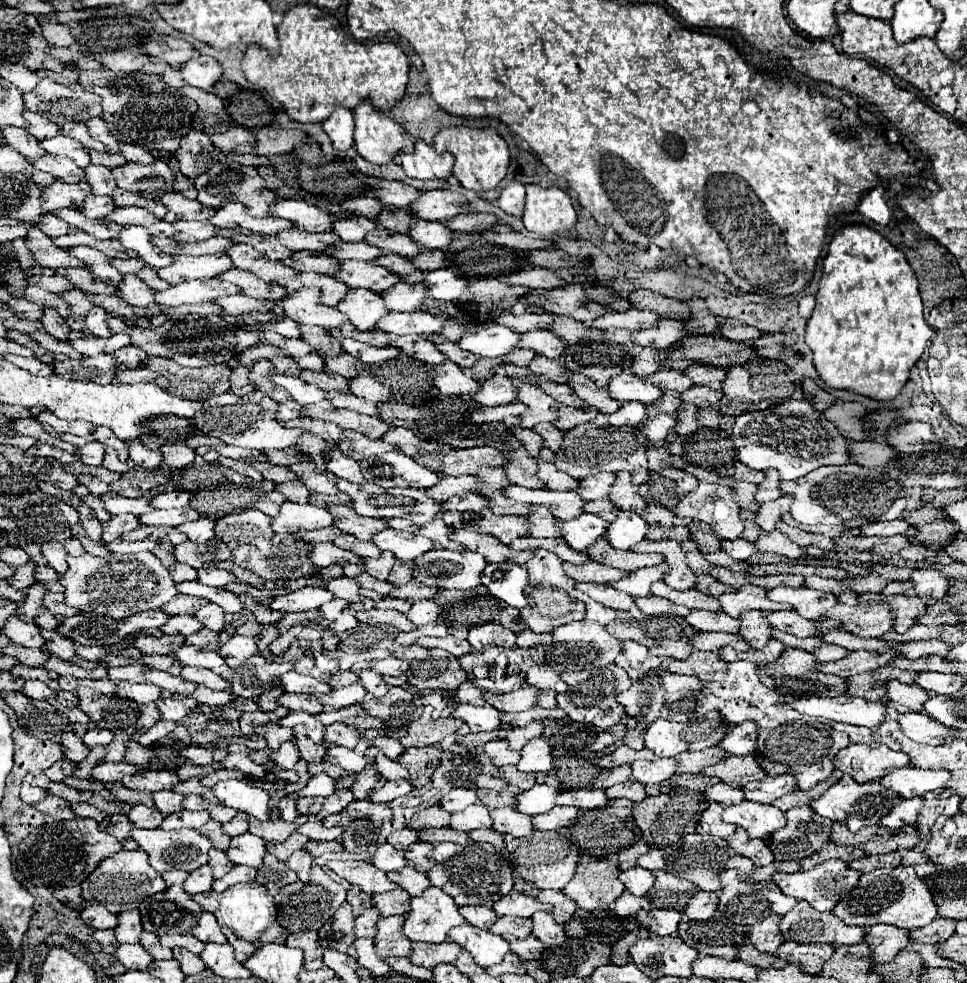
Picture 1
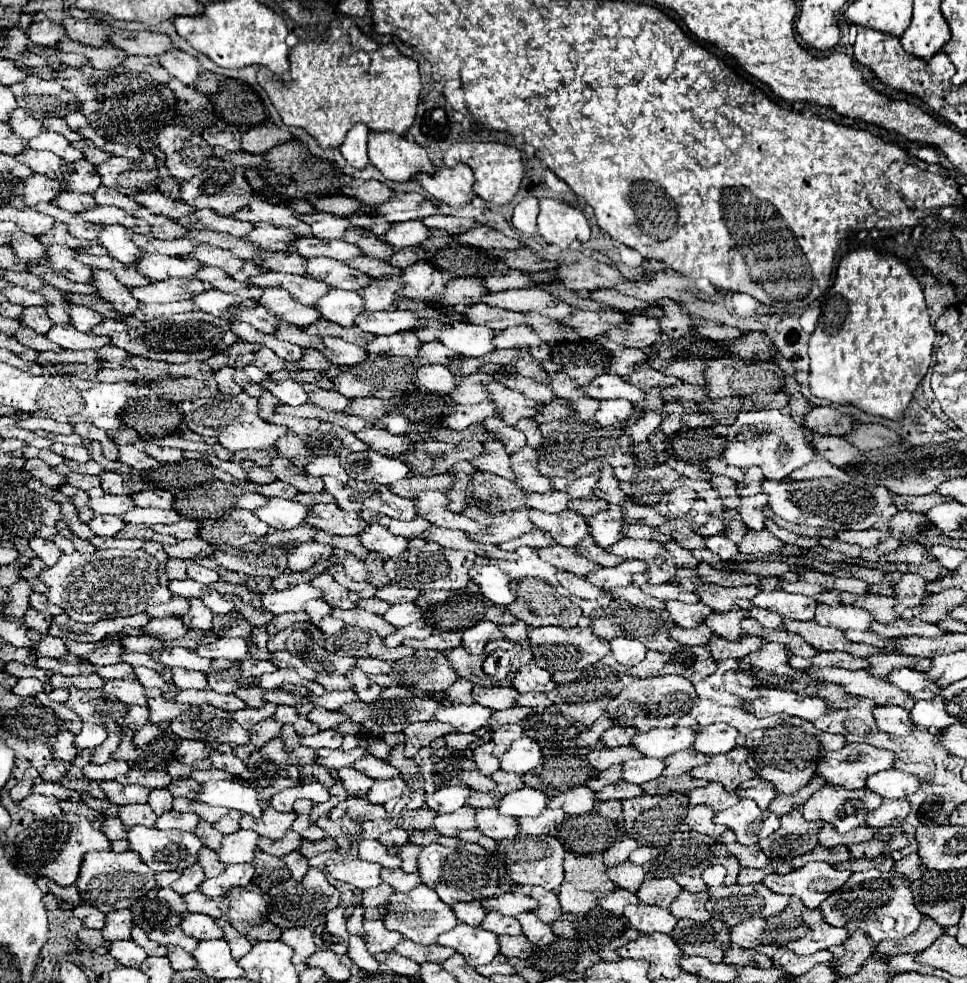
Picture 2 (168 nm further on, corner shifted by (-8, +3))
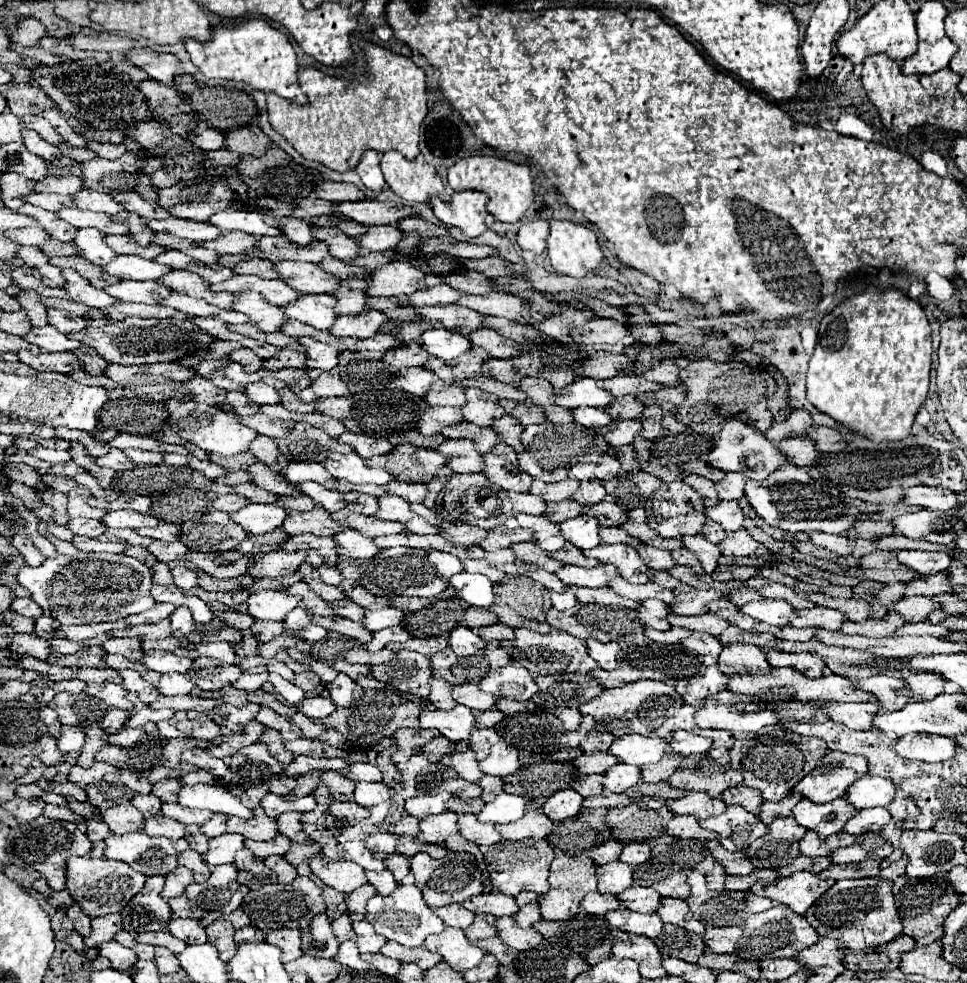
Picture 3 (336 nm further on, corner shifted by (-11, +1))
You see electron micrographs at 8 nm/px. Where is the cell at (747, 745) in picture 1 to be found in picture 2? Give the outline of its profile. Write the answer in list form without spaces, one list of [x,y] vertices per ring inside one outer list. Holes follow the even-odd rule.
[[[711,724],[703,730],[699,730],[695,740],[695,750],[701,750],[703,754],[721,754],[737,748],[739,730],[729,724]]]

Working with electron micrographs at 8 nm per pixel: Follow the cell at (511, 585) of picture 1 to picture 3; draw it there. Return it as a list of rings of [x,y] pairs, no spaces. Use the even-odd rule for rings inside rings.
[[[458,572],[448,578],[448,586],[452,586],[464,602],[476,608],[488,608],[492,604],[492,582],[484,574]]]

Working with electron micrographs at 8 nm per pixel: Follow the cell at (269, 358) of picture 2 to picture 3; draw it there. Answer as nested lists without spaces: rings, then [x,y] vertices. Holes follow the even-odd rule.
[[[238,348],[238,350],[230,352],[230,360],[242,364],[244,372],[248,372],[248,374],[250,374],[250,372],[256,372],[258,368],[262,368],[262,360],[260,360],[254,352],[250,352],[250,350],[246,350],[246,348]]]

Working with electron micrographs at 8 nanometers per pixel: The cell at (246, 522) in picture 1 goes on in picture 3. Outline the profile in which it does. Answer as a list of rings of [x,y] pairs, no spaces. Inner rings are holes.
[[[208,512],[198,520],[180,524],[180,542],[198,552],[224,552],[234,550],[246,532],[230,520],[226,512]]]

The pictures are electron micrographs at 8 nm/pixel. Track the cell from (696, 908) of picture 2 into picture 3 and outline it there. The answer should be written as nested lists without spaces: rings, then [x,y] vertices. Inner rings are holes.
[[[662,898],[660,908],[656,910],[656,914],[660,916],[660,920],[664,920],[664,924],[674,924],[680,926],[688,932],[704,932],[706,926],[698,920],[692,918],[690,910],[688,910],[688,902],[686,900],[676,900],[676,898]]]

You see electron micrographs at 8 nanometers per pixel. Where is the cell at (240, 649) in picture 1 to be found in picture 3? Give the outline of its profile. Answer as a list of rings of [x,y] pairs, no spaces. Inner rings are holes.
[[[212,642],[212,644],[200,644],[194,648],[196,654],[208,656],[208,658],[218,658],[224,664],[234,664],[236,654],[228,642]]]

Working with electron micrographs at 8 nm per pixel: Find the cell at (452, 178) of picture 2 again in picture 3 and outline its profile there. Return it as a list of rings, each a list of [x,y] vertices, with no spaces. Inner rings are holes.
[[[456,192],[450,202],[432,200],[432,210],[444,226],[454,226],[474,240],[488,230],[486,204],[488,196],[482,192]]]

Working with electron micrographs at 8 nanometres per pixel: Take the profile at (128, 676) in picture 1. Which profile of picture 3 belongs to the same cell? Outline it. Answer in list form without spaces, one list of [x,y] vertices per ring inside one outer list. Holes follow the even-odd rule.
[[[80,668],[76,670],[76,678],[78,680],[84,680],[86,684],[92,684],[92,682],[120,682],[122,678],[118,676],[116,670],[112,668]]]

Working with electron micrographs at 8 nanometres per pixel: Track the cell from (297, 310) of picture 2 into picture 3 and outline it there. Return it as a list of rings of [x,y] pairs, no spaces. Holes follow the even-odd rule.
[[[240,292],[232,302],[232,310],[248,316],[252,324],[258,326],[260,332],[278,332],[278,328],[286,322],[282,310],[274,304],[262,300],[258,292]]]

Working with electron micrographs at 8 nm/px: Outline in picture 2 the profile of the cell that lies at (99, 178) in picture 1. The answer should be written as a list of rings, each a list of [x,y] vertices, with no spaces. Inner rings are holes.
[[[77,160],[73,164],[63,164],[63,182],[71,186],[73,192],[89,192],[97,190],[101,186],[101,178],[97,178],[95,166],[87,160]]]

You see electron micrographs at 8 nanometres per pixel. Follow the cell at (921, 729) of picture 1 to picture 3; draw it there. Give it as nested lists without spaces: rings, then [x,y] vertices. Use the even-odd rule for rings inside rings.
[[[824,702],[820,708],[826,710],[830,720],[836,724],[844,724],[856,730],[870,730],[872,718],[878,710],[876,702]]]

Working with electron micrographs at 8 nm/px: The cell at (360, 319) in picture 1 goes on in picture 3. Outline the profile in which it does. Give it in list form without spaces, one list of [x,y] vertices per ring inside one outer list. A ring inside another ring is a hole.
[[[302,294],[300,300],[294,300],[292,304],[284,304],[280,308],[288,316],[288,320],[298,320],[318,330],[326,330],[336,322],[334,304],[336,298],[328,294]]]

